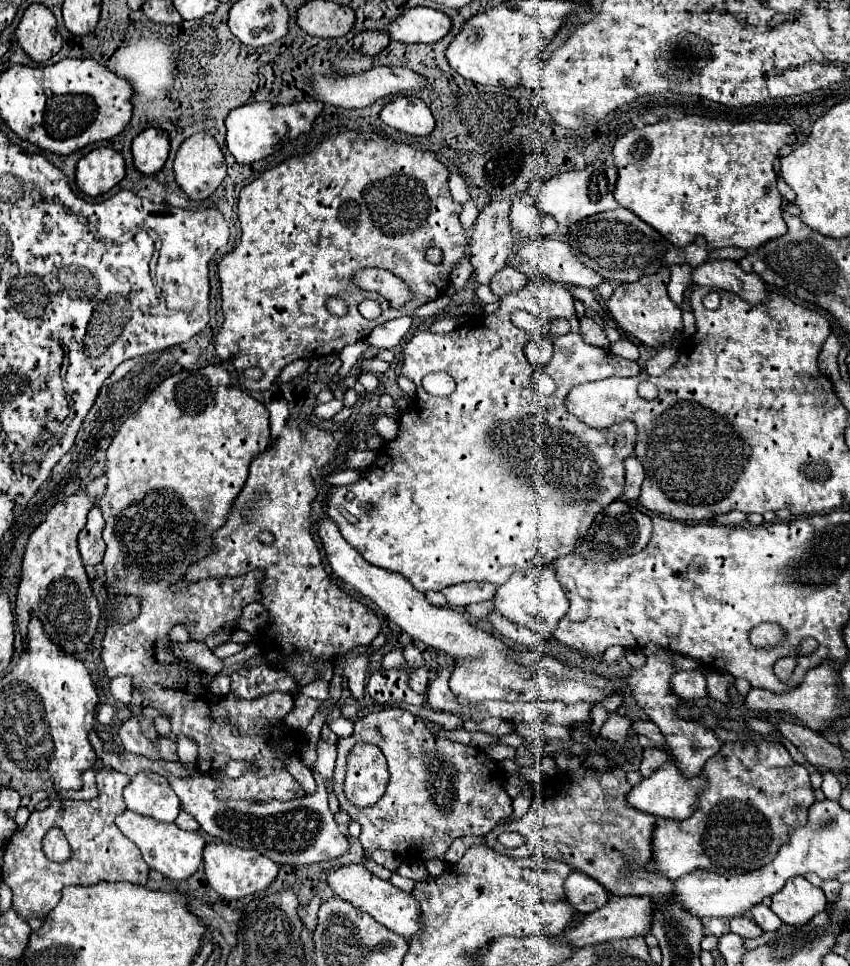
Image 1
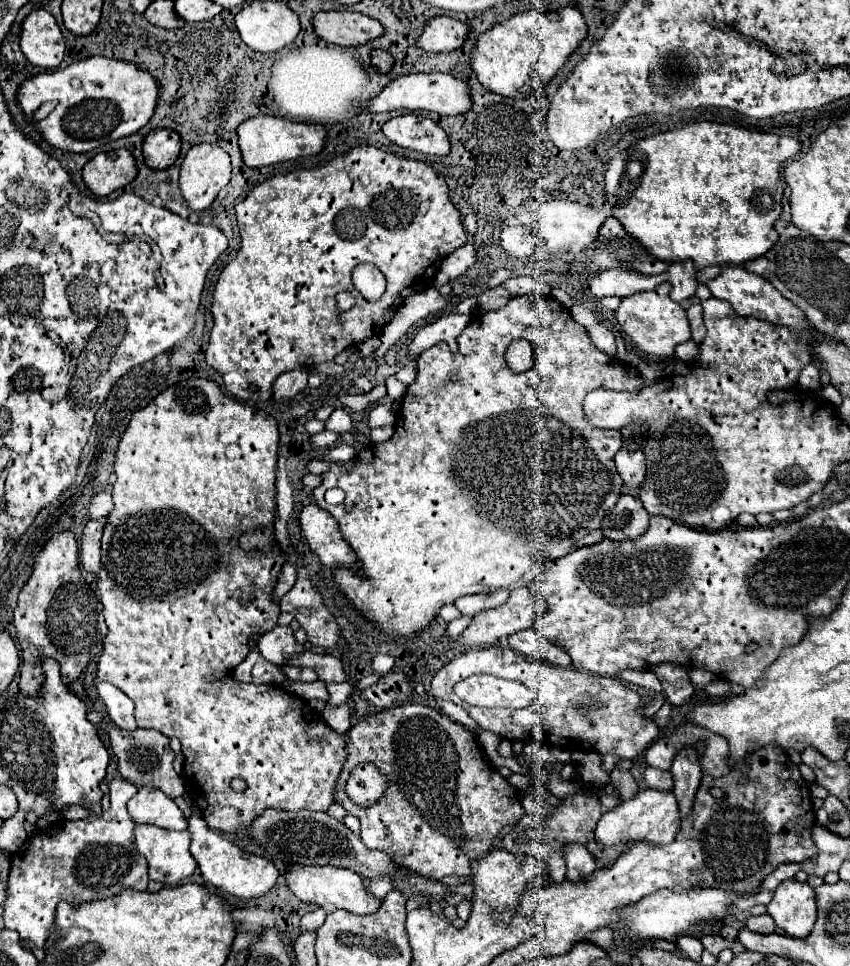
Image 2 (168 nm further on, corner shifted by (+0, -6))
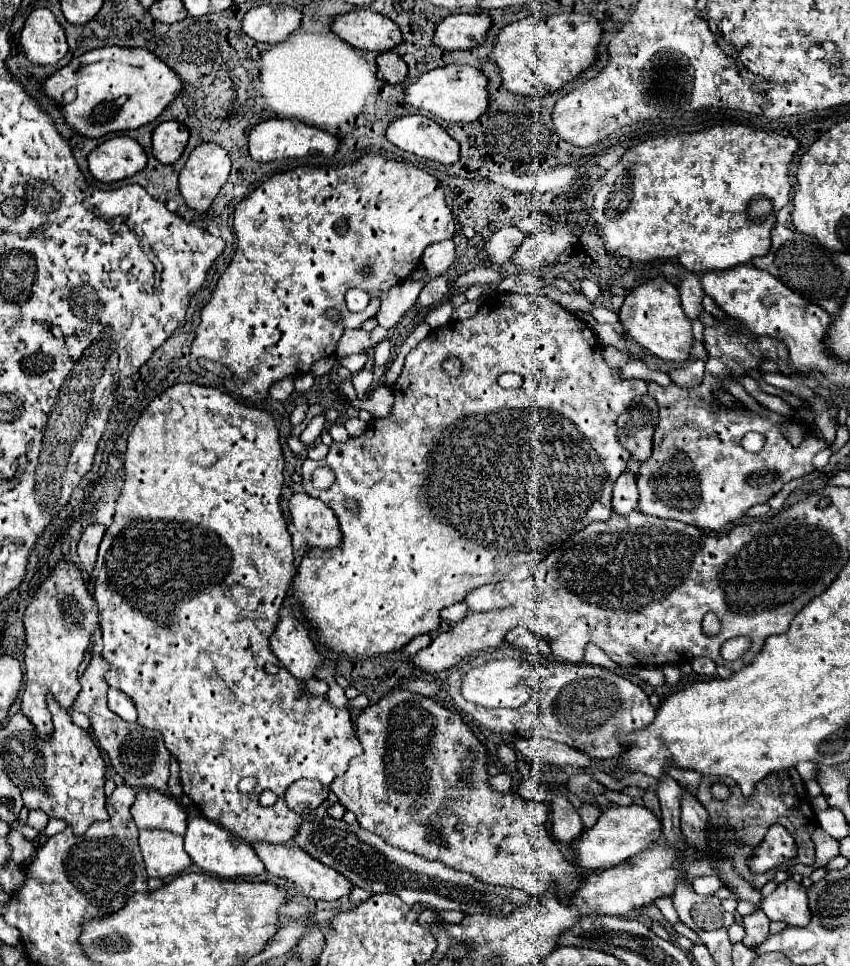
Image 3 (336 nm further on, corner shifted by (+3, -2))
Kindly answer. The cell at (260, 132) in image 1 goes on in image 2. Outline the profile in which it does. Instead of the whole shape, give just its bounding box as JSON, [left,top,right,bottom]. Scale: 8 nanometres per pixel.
[238,116,326,168]

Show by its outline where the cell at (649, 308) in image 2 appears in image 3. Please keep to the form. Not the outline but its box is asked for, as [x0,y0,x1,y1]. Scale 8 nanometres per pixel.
[619,276,693,362]

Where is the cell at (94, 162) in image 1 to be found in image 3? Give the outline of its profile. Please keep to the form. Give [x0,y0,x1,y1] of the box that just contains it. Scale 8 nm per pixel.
[87,136,147,184]

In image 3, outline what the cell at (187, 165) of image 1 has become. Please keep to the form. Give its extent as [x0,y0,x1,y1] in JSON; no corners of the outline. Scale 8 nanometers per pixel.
[179,144,231,212]

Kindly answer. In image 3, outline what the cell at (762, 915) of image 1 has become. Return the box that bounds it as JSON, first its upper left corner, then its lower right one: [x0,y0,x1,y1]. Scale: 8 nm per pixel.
[743,910,769,950]

